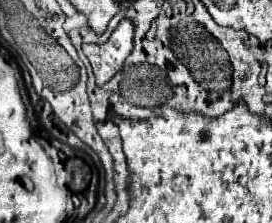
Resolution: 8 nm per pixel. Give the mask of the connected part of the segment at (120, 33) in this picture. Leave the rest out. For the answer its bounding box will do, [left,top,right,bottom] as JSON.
[82,19,134,85]

